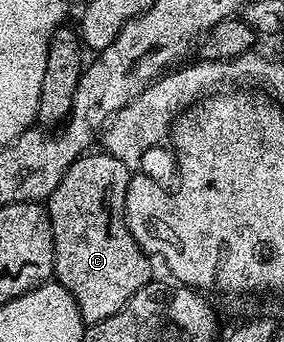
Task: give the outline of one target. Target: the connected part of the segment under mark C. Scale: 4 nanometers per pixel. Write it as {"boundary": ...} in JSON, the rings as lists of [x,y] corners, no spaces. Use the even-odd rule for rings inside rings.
{"boundary":[[[103,152],[81,154],[74,164],[62,176],[58,188],[46,199],[48,219],[52,225],[54,240],[54,264],[52,273],[78,304],[78,312],[85,324],[101,322],[114,316],[124,307],[143,286],[153,281],[153,263],[134,240],[124,215],[126,204],[126,188],[130,177],[130,167],[122,164],[122,160],[114,160],[114,156]]]}

